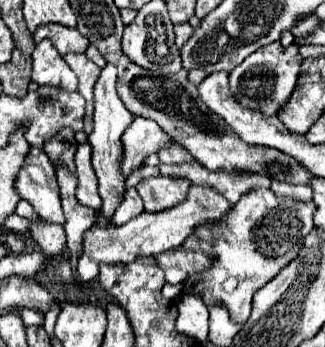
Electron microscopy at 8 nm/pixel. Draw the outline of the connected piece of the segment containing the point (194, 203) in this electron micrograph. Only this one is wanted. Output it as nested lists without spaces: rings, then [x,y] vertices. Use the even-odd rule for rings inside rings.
[[[191,186],[187,200],[163,210],[163,212],[143,212],[137,218],[129,220],[123,226],[93,226],[83,234],[83,254],[77,260],[77,278],[73,276],[71,264],[69,264],[69,254],[63,252],[57,258],[47,258],[45,268],[41,272],[37,272],[35,276],[27,276],[27,280],[51,280],[51,282],[69,282],[69,284],[83,284],[93,280],[99,274],[99,264],[117,264],[117,262],[133,262],[139,256],[157,256],[169,248],[177,248],[183,244],[183,240],[191,234],[193,226],[203,224],[203,222],[211,222],[211,220],[219,220],[221,216],[225,216],[229,212],[231,204],[219,196],[215,190],[211,188],[203,188],[203,186]]]

